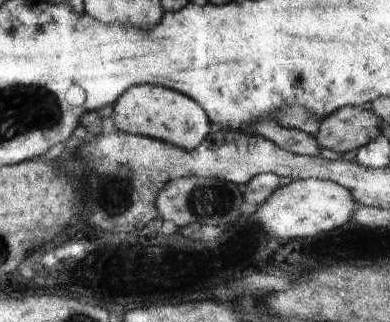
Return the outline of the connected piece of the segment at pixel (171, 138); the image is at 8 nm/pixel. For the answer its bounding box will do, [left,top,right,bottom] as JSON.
[110,84,214,151]

